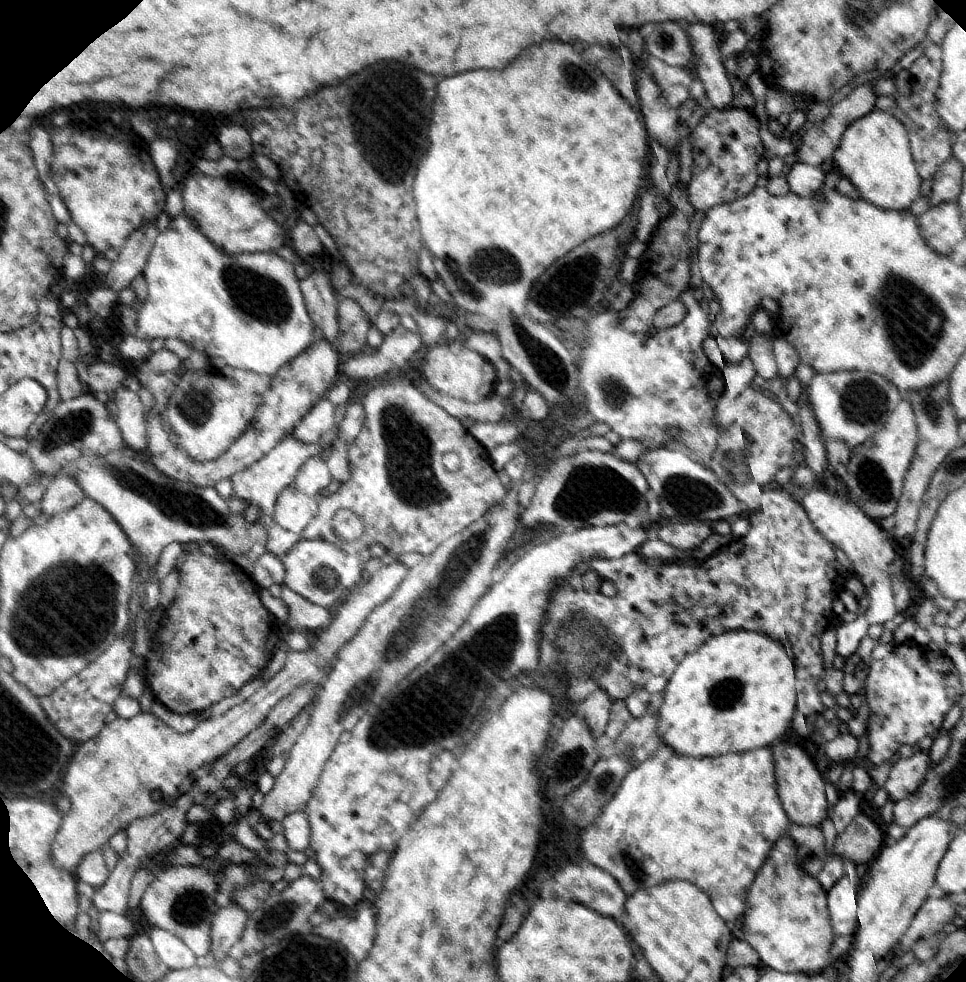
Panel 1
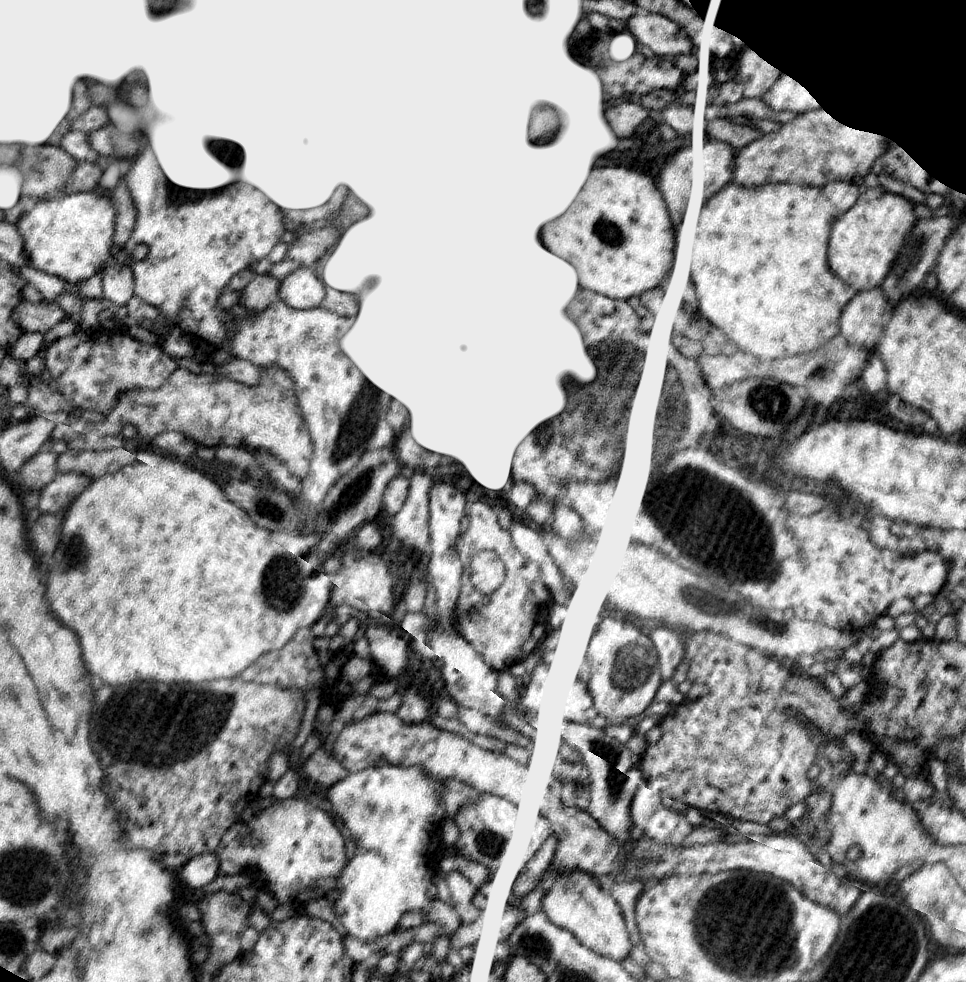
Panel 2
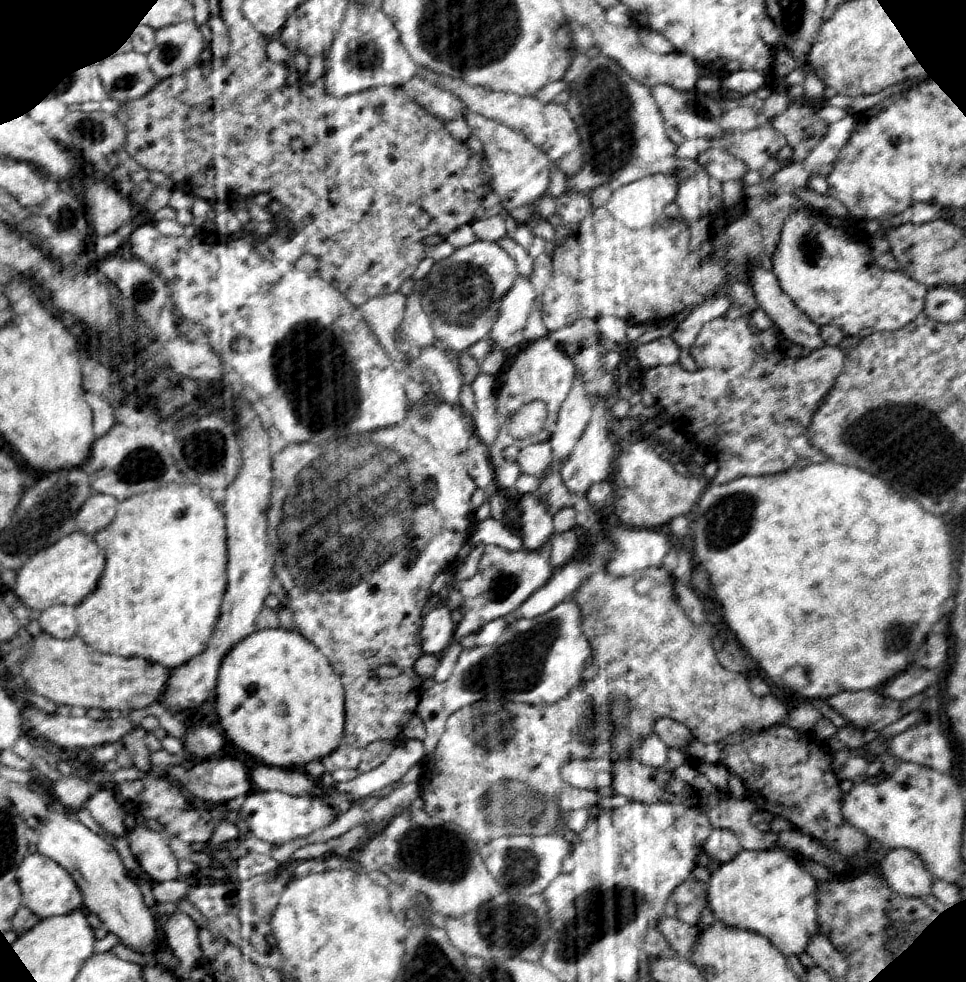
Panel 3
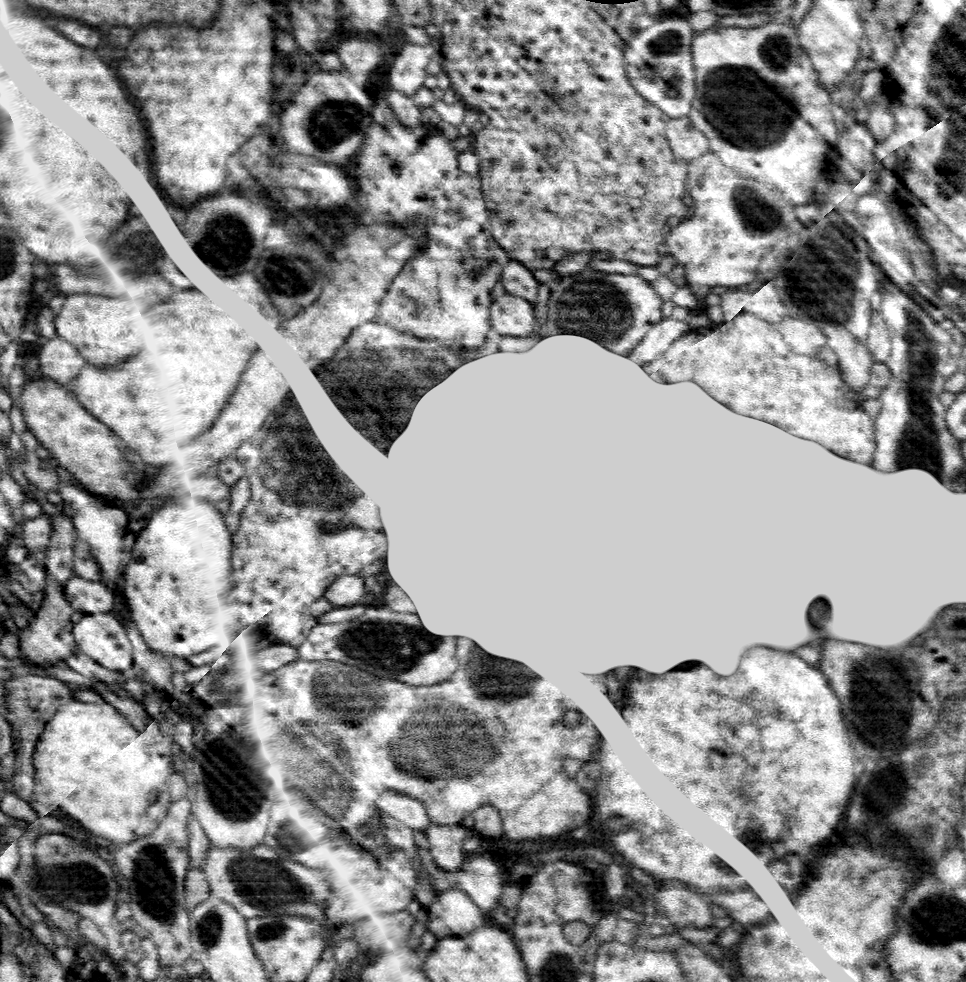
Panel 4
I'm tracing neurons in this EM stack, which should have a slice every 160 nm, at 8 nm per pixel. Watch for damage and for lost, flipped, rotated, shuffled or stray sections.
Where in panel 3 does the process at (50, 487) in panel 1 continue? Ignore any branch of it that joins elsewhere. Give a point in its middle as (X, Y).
(622, 126)

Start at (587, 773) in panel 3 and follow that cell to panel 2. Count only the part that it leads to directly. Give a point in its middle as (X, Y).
(300, 290)

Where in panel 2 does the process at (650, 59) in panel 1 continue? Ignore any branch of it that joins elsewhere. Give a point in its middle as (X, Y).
(210, 409)

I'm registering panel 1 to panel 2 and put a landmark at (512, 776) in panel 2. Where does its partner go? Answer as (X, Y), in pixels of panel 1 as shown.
(251, 447)

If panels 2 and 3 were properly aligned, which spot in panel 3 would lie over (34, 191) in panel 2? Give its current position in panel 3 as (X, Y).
(765, 967)

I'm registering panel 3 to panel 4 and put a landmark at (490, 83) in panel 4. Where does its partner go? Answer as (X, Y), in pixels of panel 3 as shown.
(239, 165)

